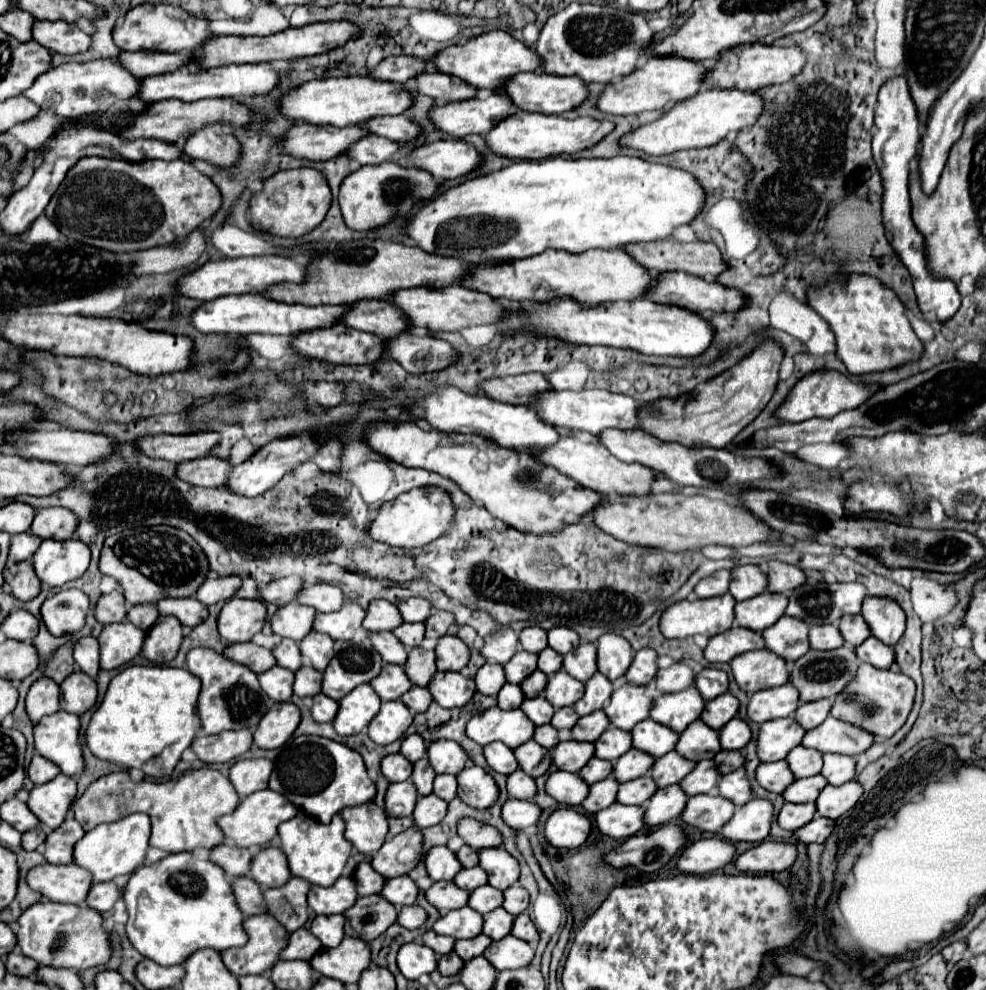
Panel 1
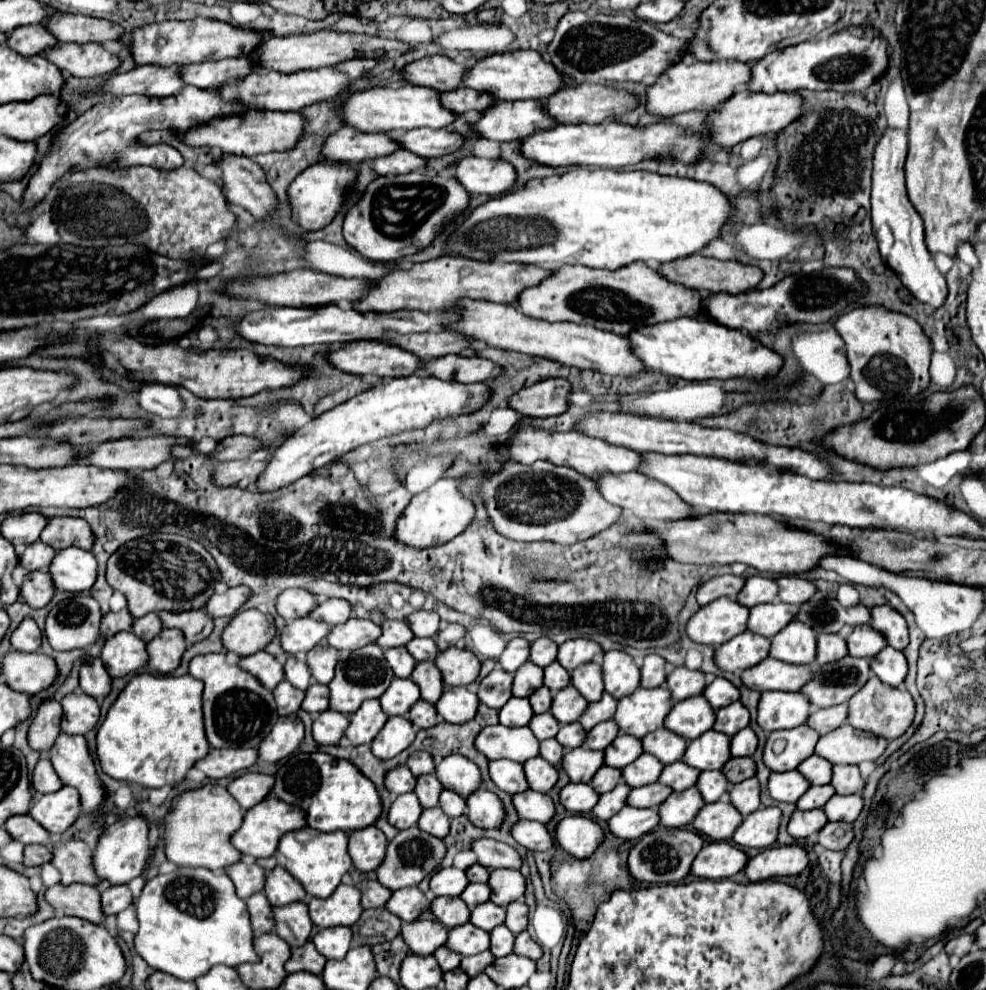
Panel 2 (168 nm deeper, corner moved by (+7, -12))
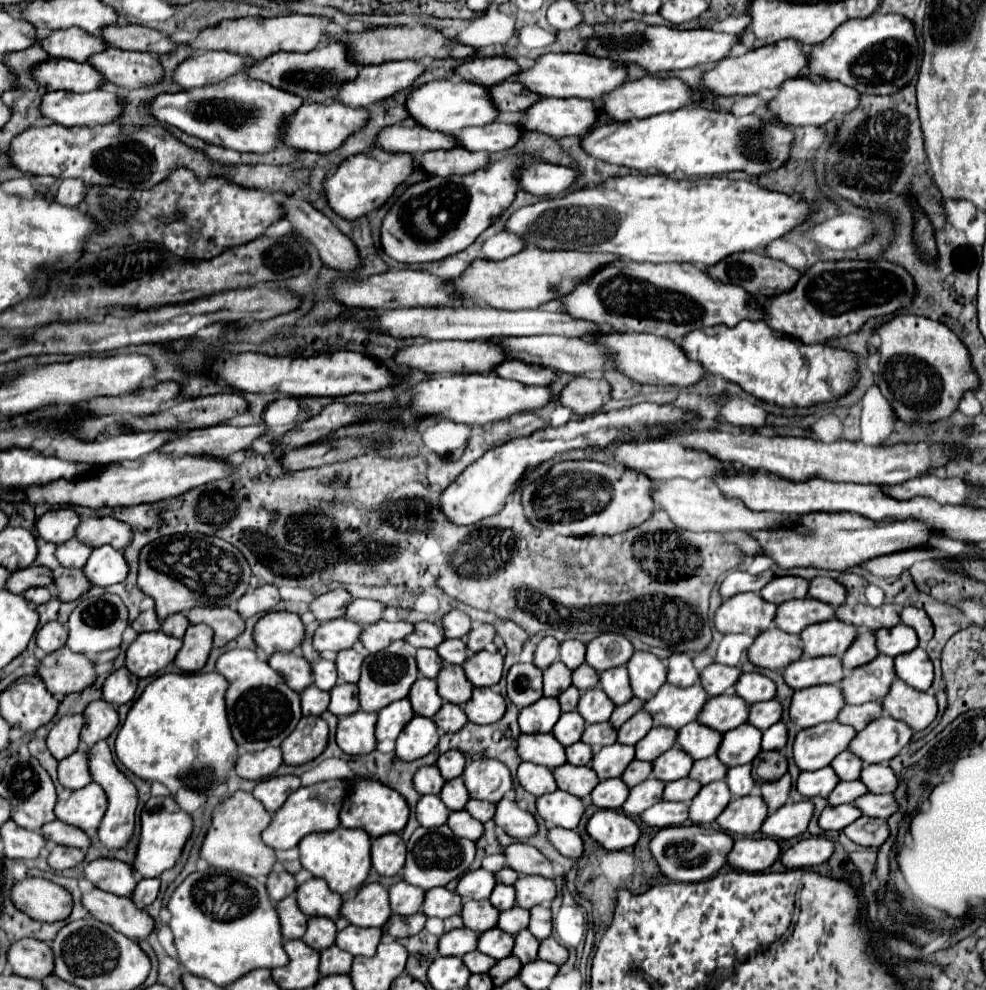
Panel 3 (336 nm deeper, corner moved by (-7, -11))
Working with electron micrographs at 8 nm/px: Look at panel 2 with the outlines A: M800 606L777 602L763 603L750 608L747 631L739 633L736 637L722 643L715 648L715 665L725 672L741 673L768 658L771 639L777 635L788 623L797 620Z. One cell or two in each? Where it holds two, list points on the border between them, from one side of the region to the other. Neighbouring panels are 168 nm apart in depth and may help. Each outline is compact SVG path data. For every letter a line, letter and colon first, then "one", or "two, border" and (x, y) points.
A: two, border (747, 630), (761, 634), (770, 640)

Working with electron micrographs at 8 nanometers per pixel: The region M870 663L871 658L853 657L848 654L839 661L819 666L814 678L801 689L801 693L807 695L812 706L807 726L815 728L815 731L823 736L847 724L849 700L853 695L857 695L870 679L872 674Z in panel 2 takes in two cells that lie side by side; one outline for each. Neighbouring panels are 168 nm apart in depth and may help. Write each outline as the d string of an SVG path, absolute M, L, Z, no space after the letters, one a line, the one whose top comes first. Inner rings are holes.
M847 657L817 668L814 678L801 693L807 695L811 706L826 708L849 702L871 677L871 658Z
M849 702L826 708L812 707L807 726L815 728L820 736L827 735L847 724L848 713Z

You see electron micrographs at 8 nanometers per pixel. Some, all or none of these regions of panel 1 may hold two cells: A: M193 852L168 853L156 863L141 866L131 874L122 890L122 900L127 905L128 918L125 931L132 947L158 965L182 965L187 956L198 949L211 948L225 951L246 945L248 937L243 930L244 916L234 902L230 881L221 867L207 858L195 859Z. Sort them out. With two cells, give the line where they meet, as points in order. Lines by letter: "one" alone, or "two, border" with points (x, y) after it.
A: one

